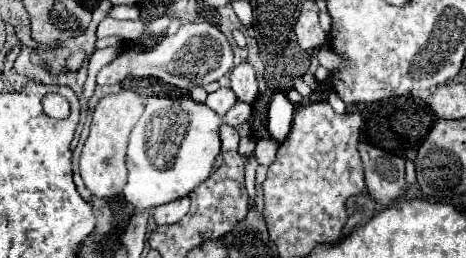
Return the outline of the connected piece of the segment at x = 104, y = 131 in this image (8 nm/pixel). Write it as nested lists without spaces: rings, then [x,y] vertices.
[[[124,89],[116,95],[108,95],[98,103],[90,125],[90,135],[84,143],[80,157],[80,177],[92,195],[106,199],[122,193],[126,183],[124,157],[126,157],[128,135],[132,127],[138,123],[142,113],[144,113],[144,99],[130,89]]]

